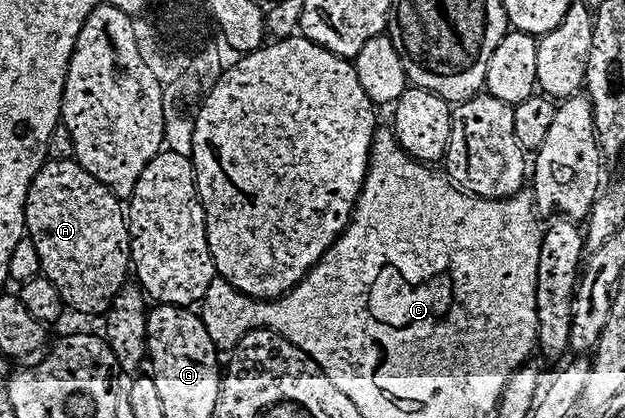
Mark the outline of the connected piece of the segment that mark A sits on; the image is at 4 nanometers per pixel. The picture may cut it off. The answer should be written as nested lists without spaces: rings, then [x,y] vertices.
[[[74,158],[70,159],[52,159],[44,162],[39,168],[39,172],[35,174],[35,178],[31,181],[31,187],[27,191],[27,203],[23,207],[23,222],[25,224],[25,235],[33,241],[33,245],[37,249],[37,257],[39,258],[39,266],[42,274],[46,275],[47,280],[55,286],[60,298],[68,308],[71,307],[75,311],[84,311],[87,315],[95,315],[106,312],[111,306],[112,299],[115,298],[117,292],[122,291],[129,279],[129,264],[131,261],[131,248],[127,237],[127,221],[125,218],[124,204],[116,197],[110,187],[101,185],[101,181],[97,181],[97,177],[90,175],[80,163],[76,163]]]

